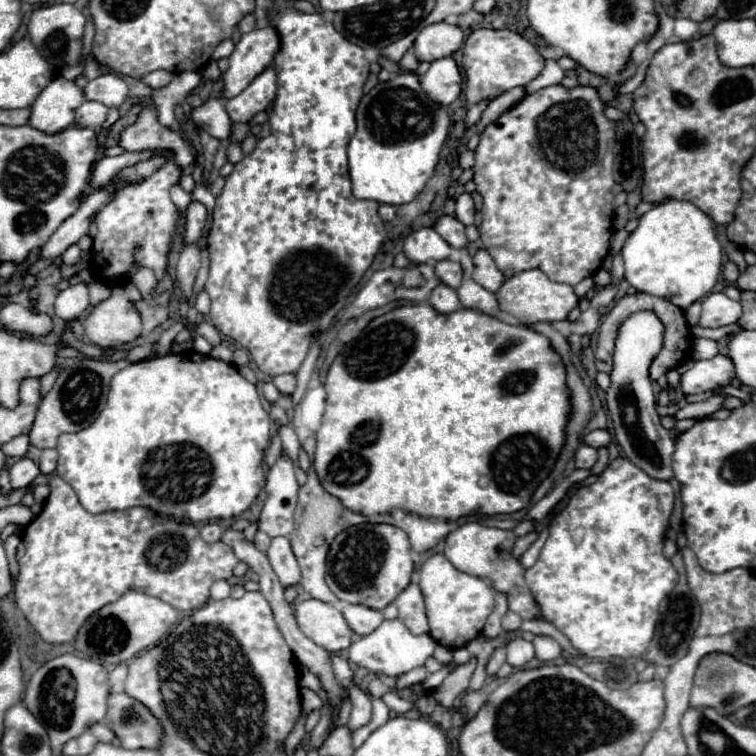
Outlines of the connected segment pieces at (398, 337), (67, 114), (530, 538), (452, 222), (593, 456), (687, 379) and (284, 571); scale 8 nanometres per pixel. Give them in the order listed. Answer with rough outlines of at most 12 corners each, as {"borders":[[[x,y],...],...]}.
{"borders":[[[403,305],[335,357],[315,471],[361,515],[529,505],[551,341]],[[53,79],[31,107],[29,125],[59,133],[83,105],[83,89]],[[537,531],[519,537],[513,555],[521,555],[529,549],[529,545],[537,539]],[[441,215],[433,229],[455,249],[469,243],[465,225]],[[581,445],[575,455],[577,469],[591,469],[597,461],[597,449]],[[731,357],[695,361],[683,373],[681,389],[693,395],[735,379]],[[275,537],[267,549],[283,587],[301,580],[287,537]]]}

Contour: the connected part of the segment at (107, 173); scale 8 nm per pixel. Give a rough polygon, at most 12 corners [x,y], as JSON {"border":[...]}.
{"border":[[153,151],[123,153],[95,163],[91,187],[113,183],[121,169],[145,161]]}

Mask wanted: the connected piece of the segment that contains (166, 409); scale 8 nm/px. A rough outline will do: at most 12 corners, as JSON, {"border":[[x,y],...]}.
{"border":[[233,363],[115,373],[59,437],[89,513],[231,519],[265,485],[270,425]]}

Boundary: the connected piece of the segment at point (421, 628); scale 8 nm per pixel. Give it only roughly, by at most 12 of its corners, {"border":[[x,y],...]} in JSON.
{"border":[[415,583],[393,603],[415,635],[429,633],[423,595]]}

